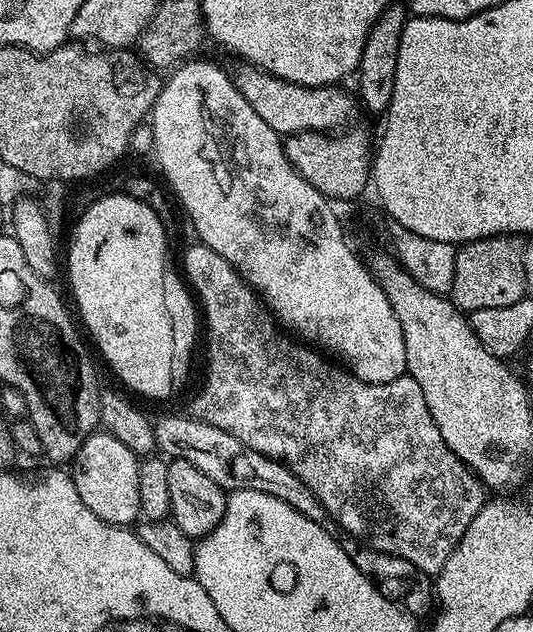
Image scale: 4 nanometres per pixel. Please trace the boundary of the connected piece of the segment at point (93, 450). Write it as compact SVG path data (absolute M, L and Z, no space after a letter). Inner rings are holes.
M94 433L83 441L79 453L71 460L71 474L83 505L95 513L103 522L122 529L138 522L141 515L139 505L139 456L108 433Z

